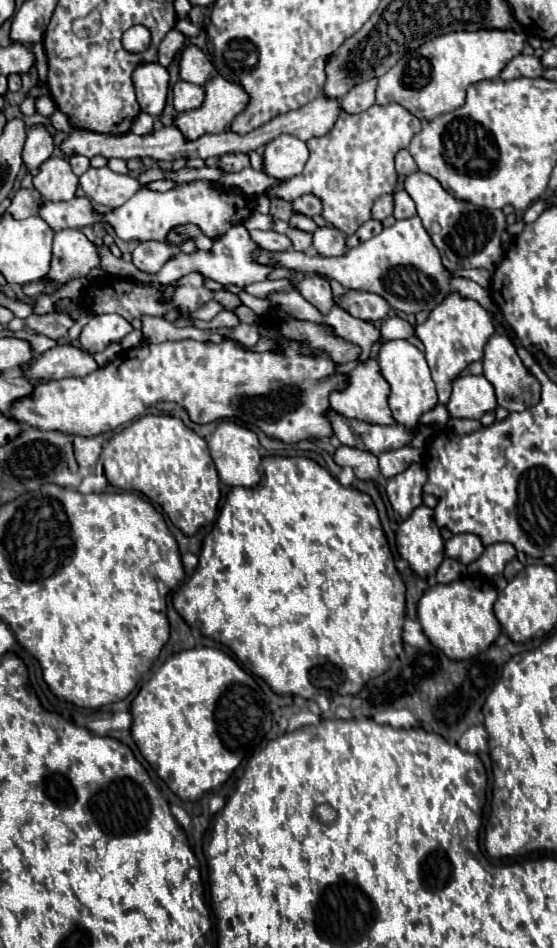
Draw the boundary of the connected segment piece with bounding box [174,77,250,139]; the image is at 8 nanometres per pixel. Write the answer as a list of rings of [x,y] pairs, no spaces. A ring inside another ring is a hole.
[[[214,77],[204,85],[206,99],[200,109],[178,113],[174,125],[190,139],[198,139],[204,133],[222,133],[238,113],[248,105],[248,93],[242,85],[224,77]]]

